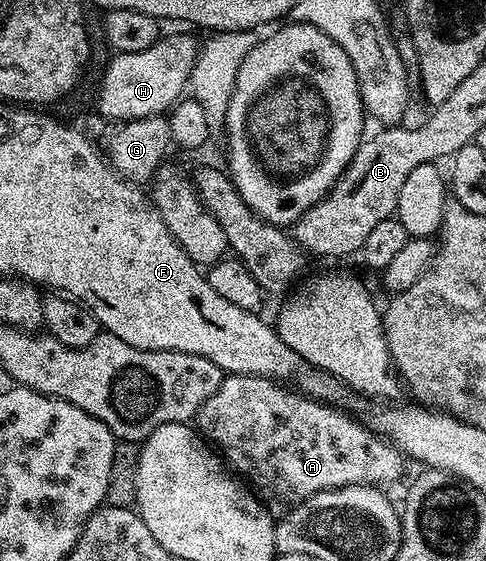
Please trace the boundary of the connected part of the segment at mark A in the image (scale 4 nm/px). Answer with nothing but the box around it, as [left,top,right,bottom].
[195,373,406,519]

